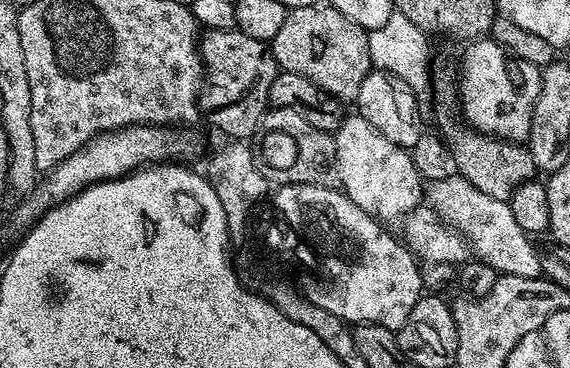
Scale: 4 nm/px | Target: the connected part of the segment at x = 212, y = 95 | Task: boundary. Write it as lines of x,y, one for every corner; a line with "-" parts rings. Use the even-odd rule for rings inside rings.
236,30
206,31
199,40
199,51
203,57
203,72
207,83
200,93
199,100
206,109
231,106
233,102
256,91
257,85
263,85
268,92
271,81
279,71
273,49
259,38
247,38
247,34

